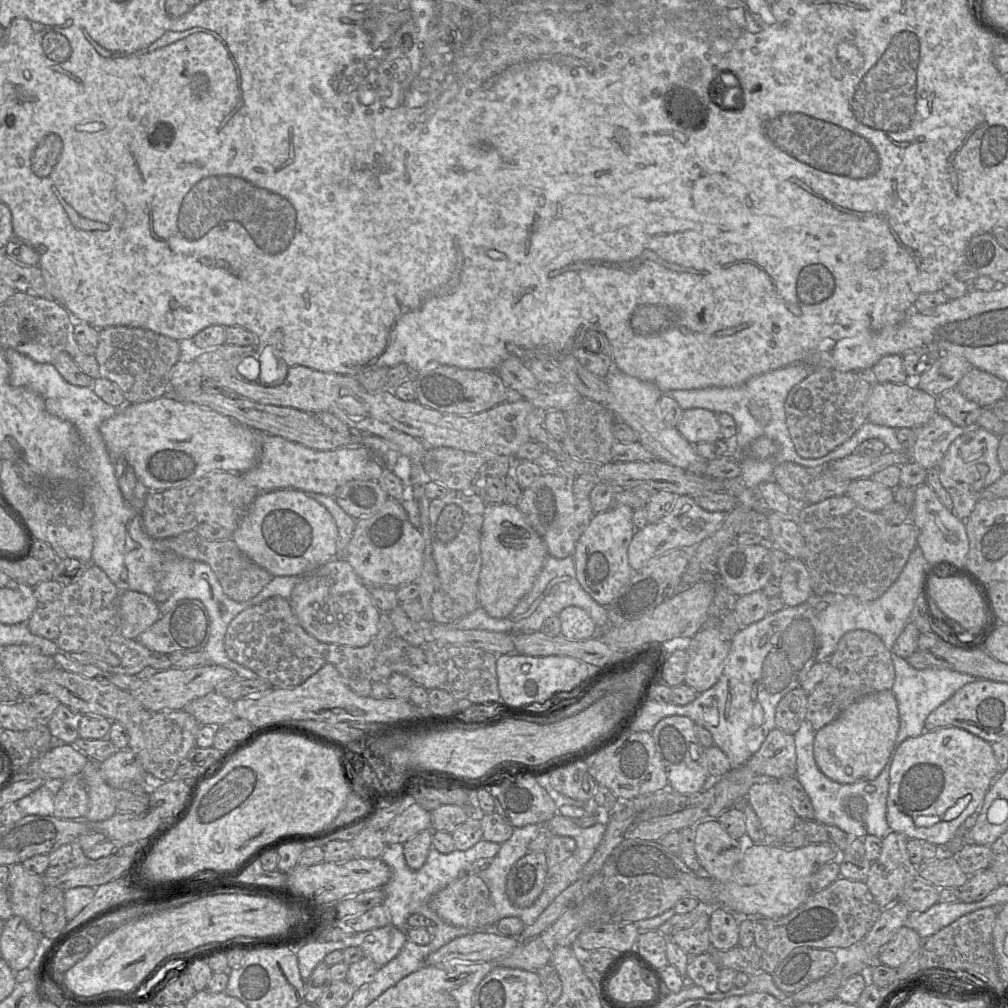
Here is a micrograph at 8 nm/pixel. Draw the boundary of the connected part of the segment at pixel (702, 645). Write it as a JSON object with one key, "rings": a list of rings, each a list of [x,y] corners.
{"rings":[[[701,629],[690,641],[686,650],[688,664],[684,683],[693,688],[698,694],[712,687],[722,675],[726,658],[729,654],[730,642],[725,641],[716,631]]]}

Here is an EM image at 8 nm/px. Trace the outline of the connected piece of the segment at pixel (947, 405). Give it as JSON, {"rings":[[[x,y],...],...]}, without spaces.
{"rings":[[[952,388],[936,396],[936,410],[955,425],[971,428],[976,427],[981,407],[967,399],[957,388]]]}

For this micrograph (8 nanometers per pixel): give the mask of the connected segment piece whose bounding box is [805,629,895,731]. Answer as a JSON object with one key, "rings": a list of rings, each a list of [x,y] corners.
{"rings":[[[867,630],[847,632],[839,640],[829,659],[829,671],[809,693],[805,718],[815,731],[832,722],[857,699],[883,690],[891,690],[895,681],[892,651],[881,638]]]}

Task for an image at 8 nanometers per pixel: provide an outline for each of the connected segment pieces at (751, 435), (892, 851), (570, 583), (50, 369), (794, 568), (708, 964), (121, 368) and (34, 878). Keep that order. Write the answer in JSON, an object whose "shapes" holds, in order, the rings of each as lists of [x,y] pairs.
{"shapes":[[[[794,363],[787,367],[772,370],[753,377],[745,384],[737,387],[708,387],[691,390],[674,390],[671,392],[664,392],[663,394],[669,394],[683,410],[703,408],[713,411],[715,414],[730,414],[737,426],[737,434],[730,443],[732,449],[738,452],[739,457],[742,456],[743,451],[745,451],[758,437],[767,436],[777,444],[778,452],[773,457],[765,460],[755,460],[750,457],[743,457],[741,459],[740,479],[742,483],[751,490],[755,490],[762,483],[773,481],[772,472],[774,466],[777,464],[792,462],[799,464],[810,471],[824,471],[831,461],[851,455],[862,442],[871,438],[878,438],[884,442],[888,451],[899,452],[904,450],[902,444],[897,439],[896,430],[894,428],[877,425],[867,421],[860,426],[848,440],[826,456],[816,459],[805,459],[801,457],[796,452],[787,427],[785,401],[790,390],[814,371],[815,368],[808,363]]],[[[889,832],[882,840],[879,857],[871,862],[865,881],[881,909],[898,900],[903,888],[917,877],[917,866],[909,858],[908,838],[901,833]]],[[[548,555],[532,588],[508,616],[495,619],[490,617],[482,607],[478,607],[474,612],[465,615],[454,624],[445,624],[445,626],[452,626],[461,630],[487,630],[510,634],[532,633],[541,631],[542,625],[547,618],[558,616],[564,608],[569,606],[585,610],[597,626],[598,633],[600,629],[609,626],[605,607],[595,602],[580,586],[576,578],[573,557],[557,559]]],[[[11,349],[5,350],[5,357],[10,367],[10,384],[14,387],[23,387],[39,394],[44,400],[46,410],[50,414],[70,422],[77,432],[76,464],[81,472],[82,485],[85,482],[84,497],[88,506],[92,509],[93,516],[92,533],[94,547],[91,564],[101,568],[120,592],[131,590],[150,596],[159,604],[162,614],[166,613],[176,602],[182,599],[200,600],[207,608],[211,622],[209,639],[202,650],[207,654],[209,663],[228,668],[242,679],[257,679],[259,676],[255,672],[228,657],[224,645],[228,625],[240,612],[264,600],[272,597],[289,599],[299,577],[274,577],[258,595],[245,602],[236,602],[229,598],[224,593],[216,574],[207,563],[182,558],[167,546],[164,541],[154,539],[145,532],[142,509],[149,490],[143,484],[137,480],[134,498],[132,500],[124,499],[115,476],[113,459],[99,431],[102,422],[113,417],[118,409],[99,398],[91,387],[75,386],[65,381],[51,363],[38,363]]],[[[789,558],[780,589],[780,598],[787,607],[799,606],[814,594],[810,574],[802,560]]],[[[709,951],[688,956],[686,976],[707,993],[718,991],[719,971],[720,967]]],[[[112,326],[99,330],[94,354],[101,378],[114,382],[126,403],[135,404],[166,395],[170,390],[170,370],[180,359],[178,341],[144,328]]],[[[20,863],[8,867],[9,900],[13,914],[42,935],[40,895],[45,888],[43,875],[28,872]]]]}

